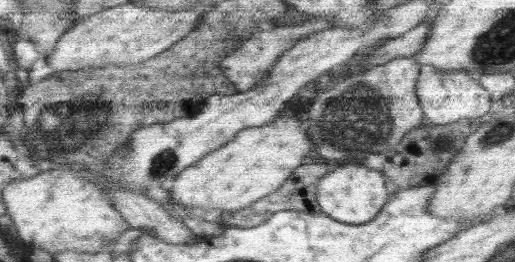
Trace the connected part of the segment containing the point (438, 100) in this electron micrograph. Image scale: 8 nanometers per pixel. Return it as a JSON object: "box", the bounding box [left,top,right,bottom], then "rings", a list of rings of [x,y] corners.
{"box":[416,67,495,125],"rings":[[[422,67],[416,84],[416,95],[420,102],[425,122],[429,125],[444,125],[463,118],[478,118],[486,115],[495,98],[466,71],[442,73],[434,67]]]}

